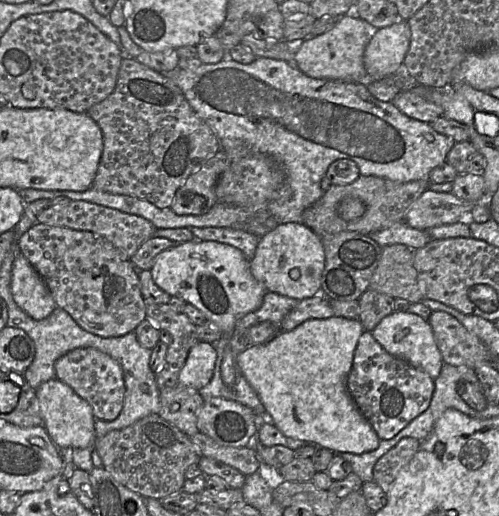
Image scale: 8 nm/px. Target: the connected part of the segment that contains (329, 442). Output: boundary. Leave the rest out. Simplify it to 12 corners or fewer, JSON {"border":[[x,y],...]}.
{"border":[[309,319],[236,364],[286,436],[380,438],[347,388],[364,327]]}

